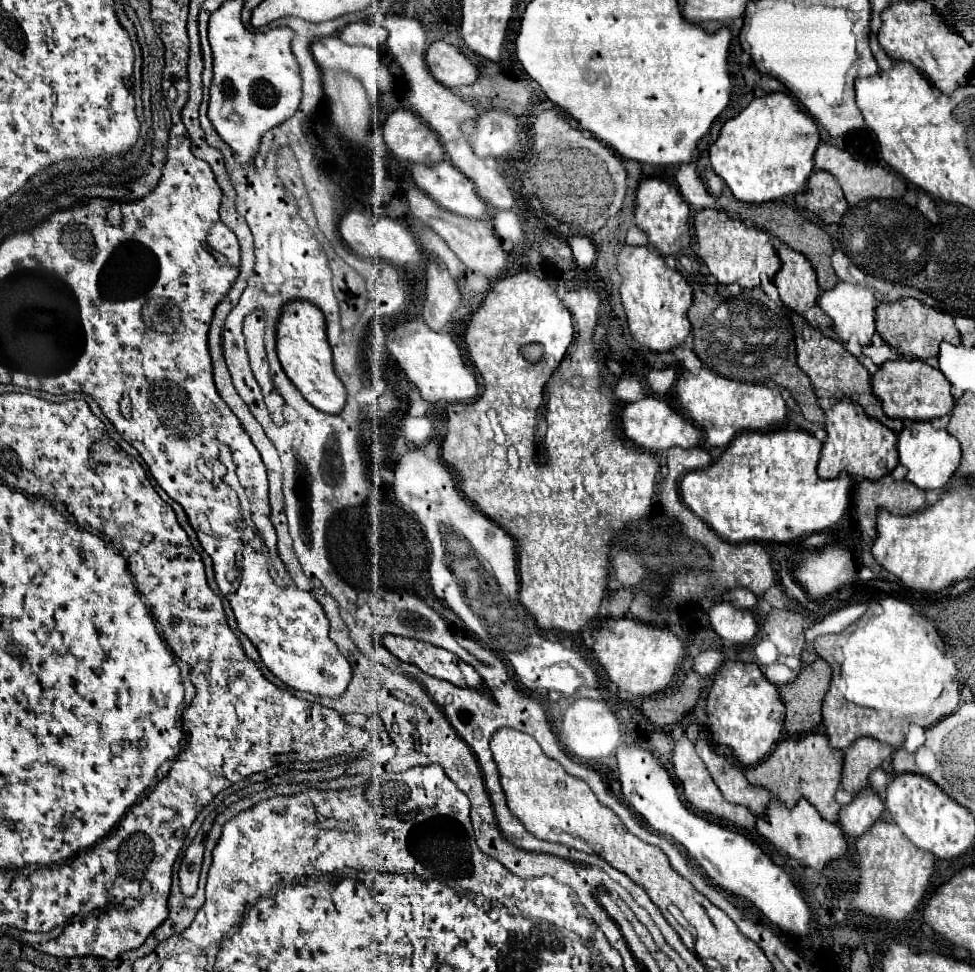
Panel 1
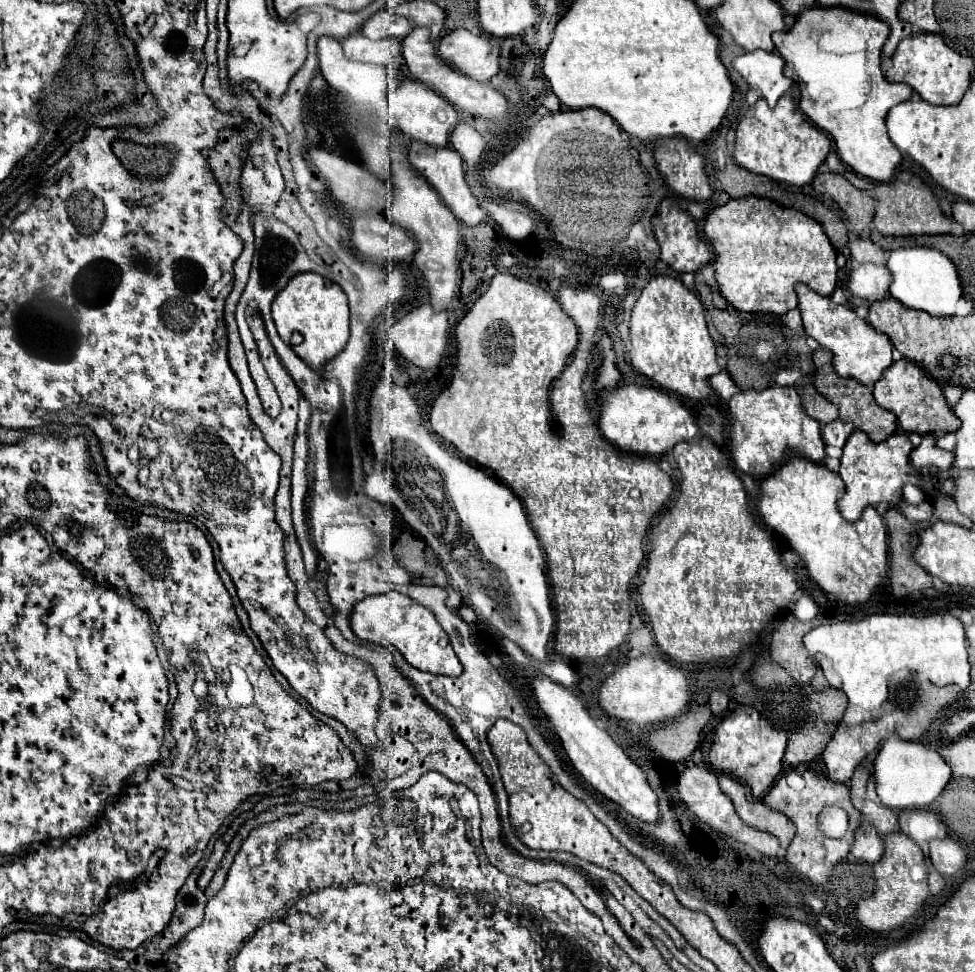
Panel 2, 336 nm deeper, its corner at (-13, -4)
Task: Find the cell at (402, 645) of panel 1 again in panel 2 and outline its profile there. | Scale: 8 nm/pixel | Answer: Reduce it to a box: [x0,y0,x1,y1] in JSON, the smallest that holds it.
[350,591,462,677]

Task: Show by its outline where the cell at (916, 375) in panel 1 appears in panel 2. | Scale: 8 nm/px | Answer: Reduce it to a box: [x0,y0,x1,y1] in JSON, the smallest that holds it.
[874,359,958,435]

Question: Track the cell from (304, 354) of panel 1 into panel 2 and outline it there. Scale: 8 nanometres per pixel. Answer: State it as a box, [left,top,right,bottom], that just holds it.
[272,273,348,369]

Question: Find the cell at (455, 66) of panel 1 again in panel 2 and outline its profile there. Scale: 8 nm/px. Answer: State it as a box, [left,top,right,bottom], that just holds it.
[438,29,500,81]

